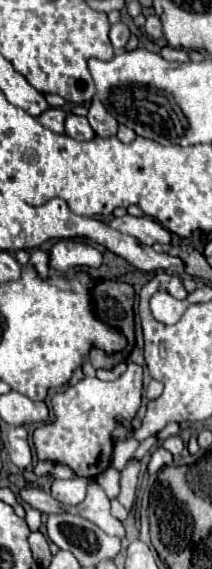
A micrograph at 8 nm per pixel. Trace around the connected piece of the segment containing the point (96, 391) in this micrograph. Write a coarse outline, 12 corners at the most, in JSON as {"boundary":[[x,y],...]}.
{"boundary":[[141,366],[83,378],[49,398],[33,434],[39,460],[99,476],[115,418],[141,406]]}

